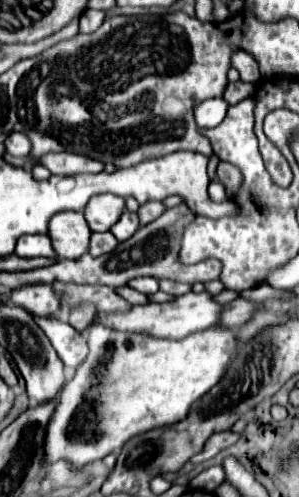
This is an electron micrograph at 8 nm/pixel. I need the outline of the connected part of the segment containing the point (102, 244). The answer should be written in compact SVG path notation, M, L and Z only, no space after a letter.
M93 232L91 233L91 245L89 245L89 253L93 257L99 257L99 255L105 255L109 251L113 251L117 247L117 239L110 232Z

